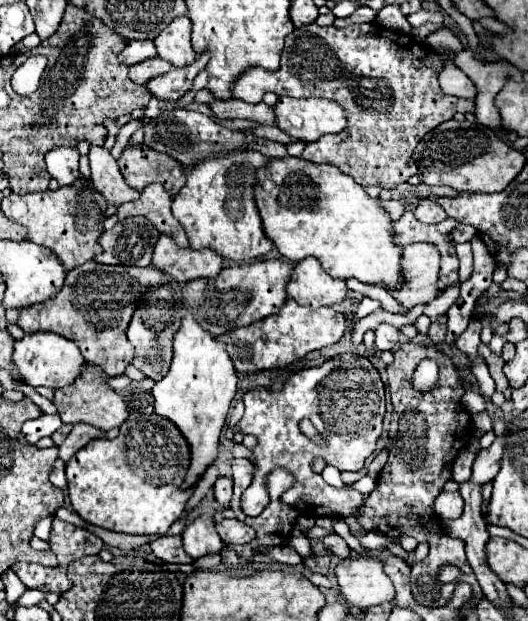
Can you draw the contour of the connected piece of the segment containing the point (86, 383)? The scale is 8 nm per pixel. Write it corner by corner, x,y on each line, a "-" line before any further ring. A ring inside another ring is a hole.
87,363
83,373
75,379
75,383
71,387
57,389
53,403
57,405
59,417
63,419
63,423
87,423
87,425
101,427
107,431
113,427
119,427
127,419
129,409
127,409
123,395
109,389
107,381
109,381
109,377
105,377
97,365
-
107,421
109,421
109,425
107,425

